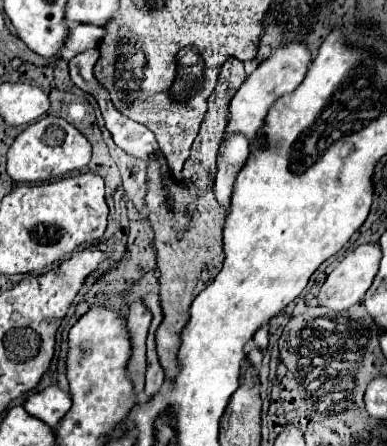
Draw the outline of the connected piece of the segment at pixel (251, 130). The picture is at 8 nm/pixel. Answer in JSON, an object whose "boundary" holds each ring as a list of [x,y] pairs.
{"boundary":[[[289,43],[289,47],[277,47],[277,51],[273,51],[273,55],[269,55],[269,59],[265,59],[265,63],[261,63],[245,79],[245,83],[239,87],[237,95],[233,97],[229,107],[229,125],[223,139],[227,139],[229,133],[239,131],[249,141],[253,141],[257,137],[257,129],[263,125],[263,117],[267,115],[275,99],[291,93],[303,81],[309,63],[311,63],[311,55],[309,51],[305,51],[305,47],[301,47],[301,43]]]}

